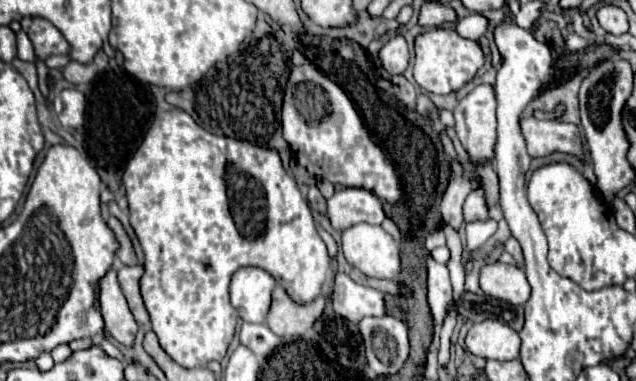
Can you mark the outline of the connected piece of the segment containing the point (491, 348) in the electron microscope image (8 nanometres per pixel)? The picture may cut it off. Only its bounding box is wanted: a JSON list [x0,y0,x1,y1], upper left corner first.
[466,320,520,360]

